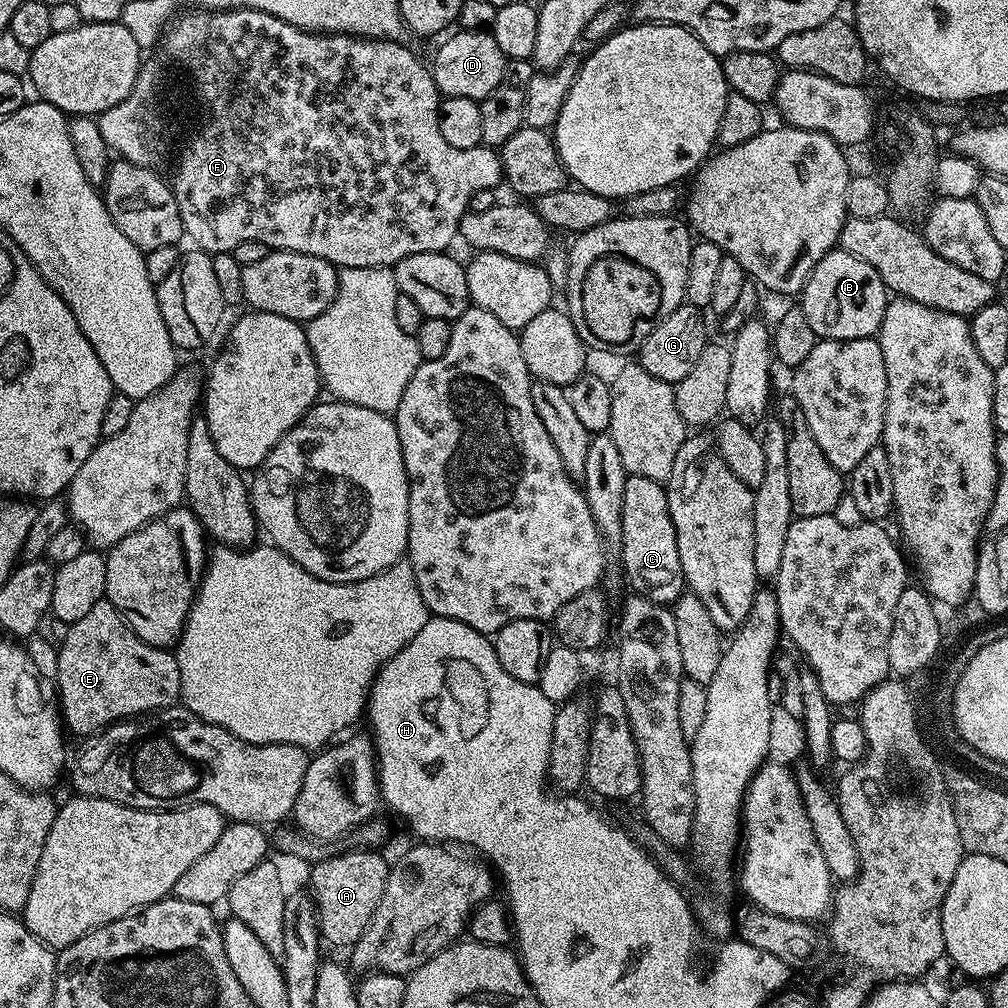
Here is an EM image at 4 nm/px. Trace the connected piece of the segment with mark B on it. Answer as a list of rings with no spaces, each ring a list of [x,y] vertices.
[[[836,250],[828,252],[826,258],[814,266],[803,292],[799,293],[798,304],[817,338],[853,340],[855,336],[875,337],[879,333],[880,318],[889,299],[888,287],[878,278],[878,270],[866,266],[862,258]]]

